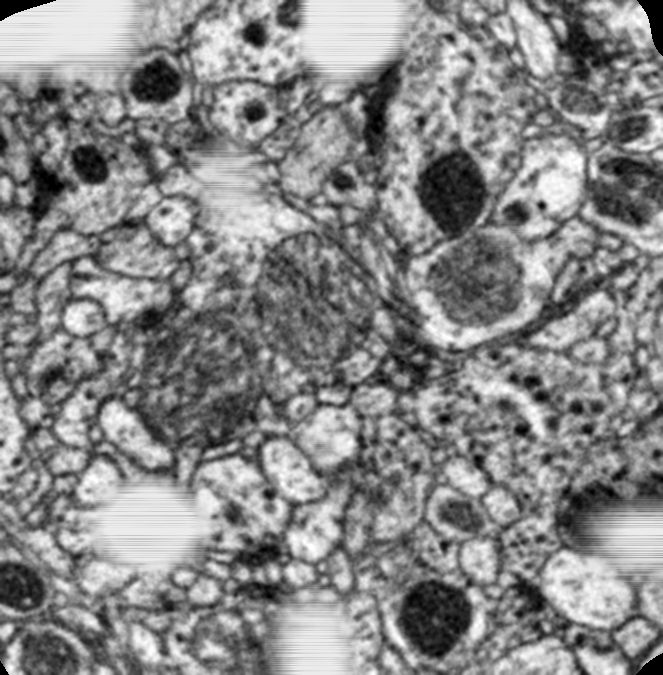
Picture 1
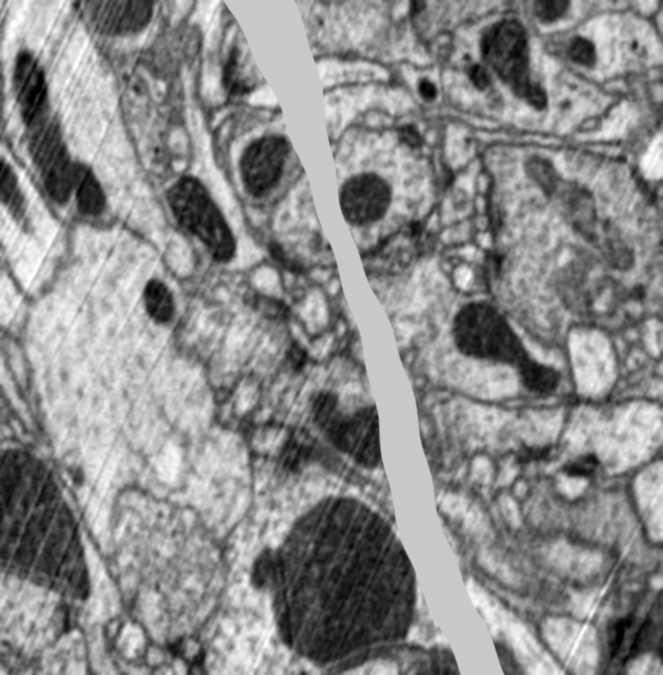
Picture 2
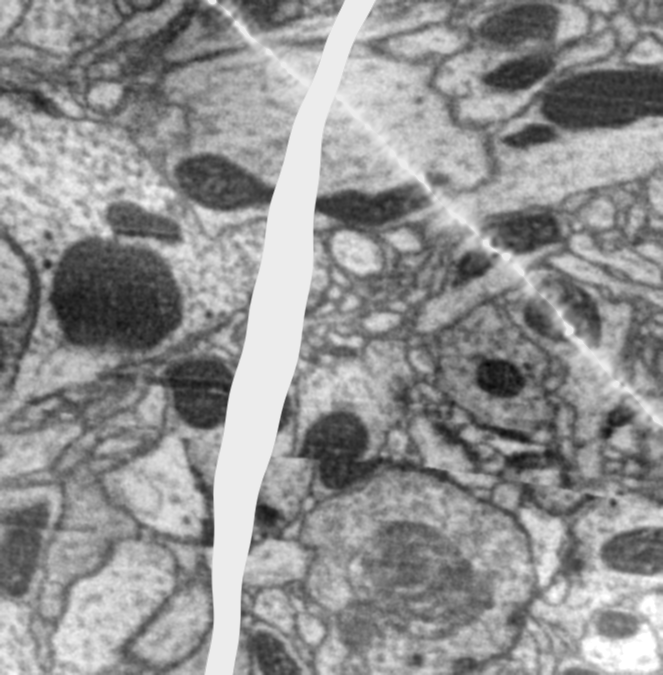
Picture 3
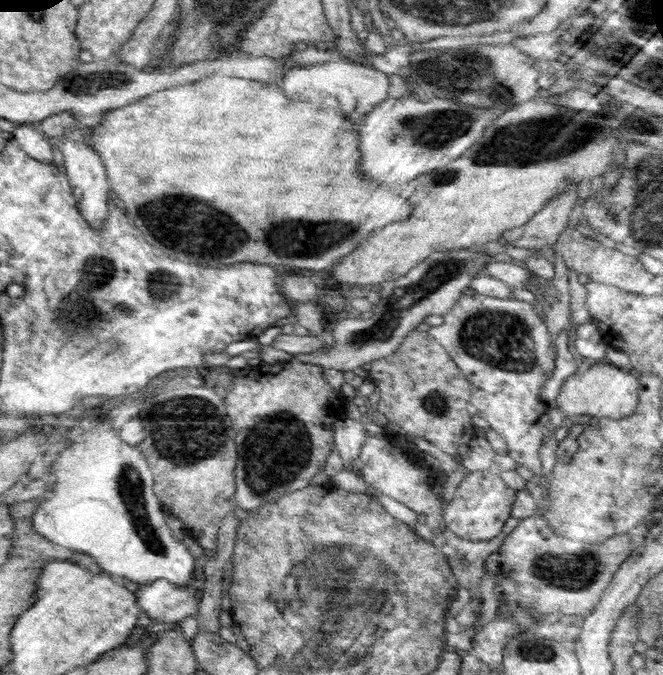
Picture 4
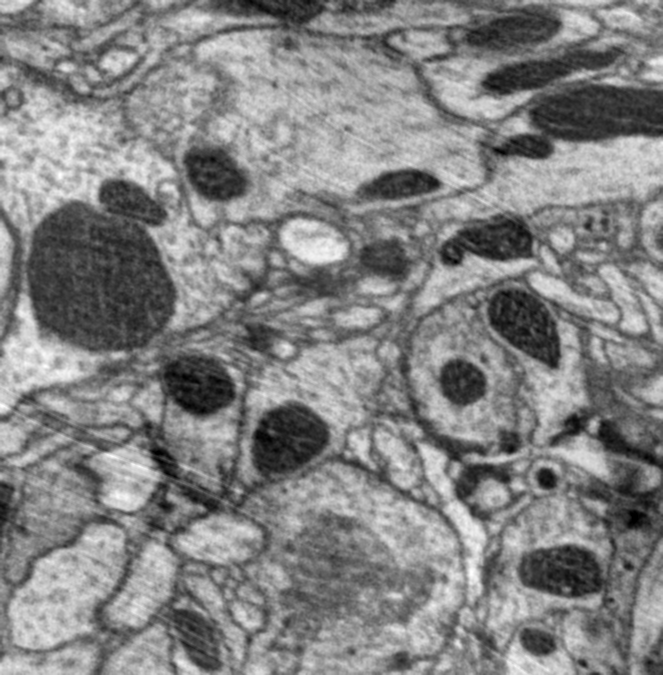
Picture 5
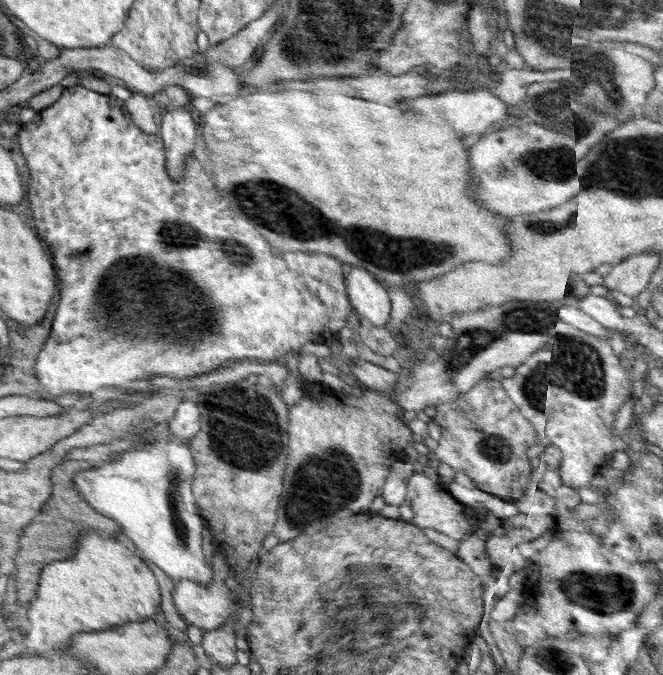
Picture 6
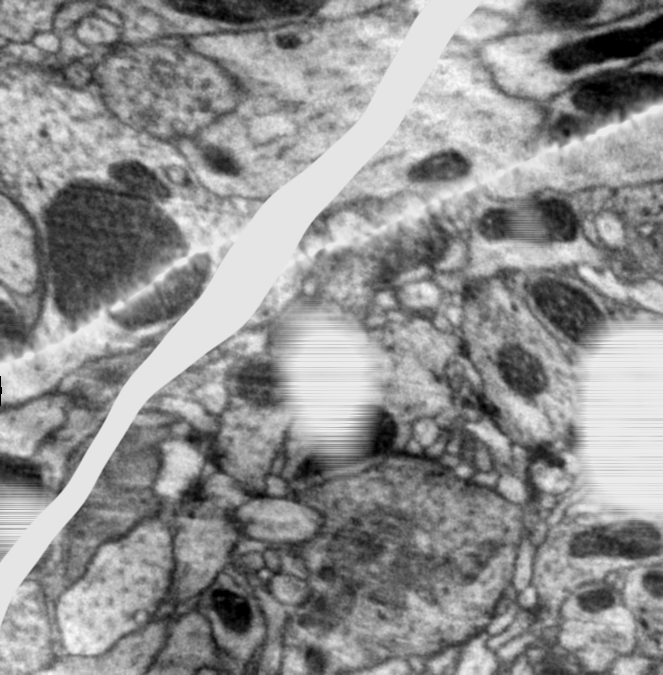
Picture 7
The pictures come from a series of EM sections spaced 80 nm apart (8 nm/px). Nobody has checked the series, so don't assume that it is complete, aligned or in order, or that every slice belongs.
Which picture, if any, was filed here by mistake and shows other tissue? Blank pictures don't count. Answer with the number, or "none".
1

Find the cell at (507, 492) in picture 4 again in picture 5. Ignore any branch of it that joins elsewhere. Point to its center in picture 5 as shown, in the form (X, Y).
(485, 491)

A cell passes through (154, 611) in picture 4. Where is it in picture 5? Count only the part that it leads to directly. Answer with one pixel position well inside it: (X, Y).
(222, 539)

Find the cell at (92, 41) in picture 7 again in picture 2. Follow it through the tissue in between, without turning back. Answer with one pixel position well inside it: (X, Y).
(131, 642)

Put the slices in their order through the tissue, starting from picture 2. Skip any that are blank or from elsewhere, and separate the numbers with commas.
2, 7, 5, 3, 6, 4

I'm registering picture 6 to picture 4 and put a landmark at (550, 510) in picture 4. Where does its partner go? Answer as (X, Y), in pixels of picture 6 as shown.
(591, 528)

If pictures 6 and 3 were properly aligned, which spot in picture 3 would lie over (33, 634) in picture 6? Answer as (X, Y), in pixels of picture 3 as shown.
(58, 662)

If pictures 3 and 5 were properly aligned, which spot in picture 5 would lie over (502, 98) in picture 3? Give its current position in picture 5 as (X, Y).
(479, 110)

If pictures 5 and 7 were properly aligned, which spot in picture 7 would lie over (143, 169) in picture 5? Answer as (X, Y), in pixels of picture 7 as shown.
(145, 152)

